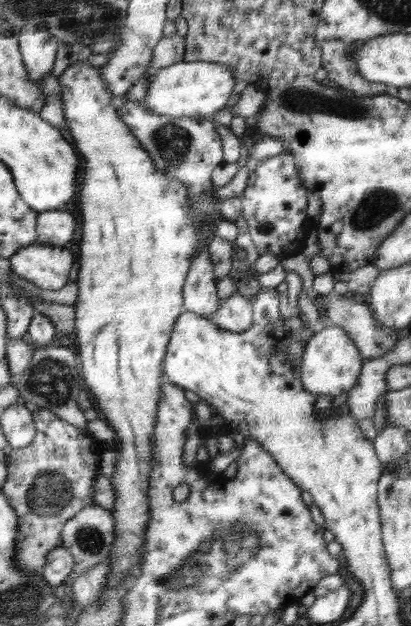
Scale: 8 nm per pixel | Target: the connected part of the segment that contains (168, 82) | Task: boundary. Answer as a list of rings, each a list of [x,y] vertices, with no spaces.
[[[182,61],[166,68],[160,68],[159,71],[154,73],[154,80],[149,85],[144,98],[144,105],[158,114],[172,115],[174,117],[195,115],[210,118],[215,112],[222,110],[226,106],[226,102],[230,100],[230,96],[234,92],[234,86],[236,86],[236,79],[234,79],[232,67],[227,64],[206,61]]]

